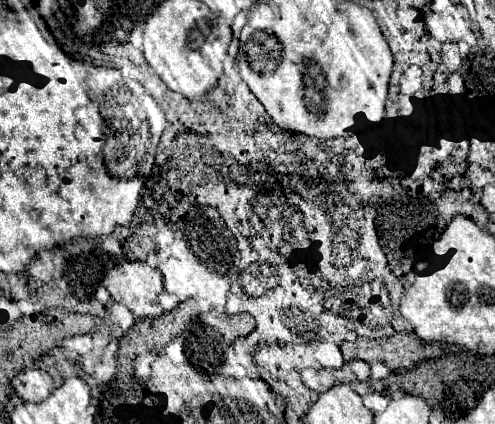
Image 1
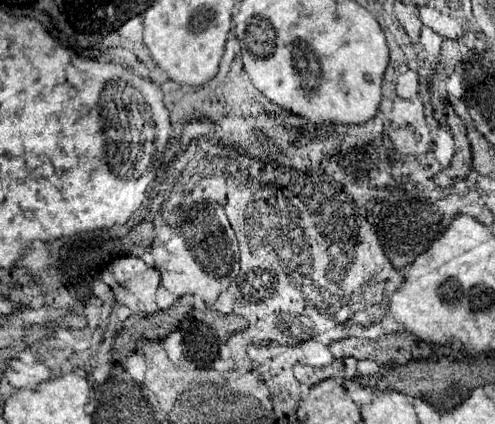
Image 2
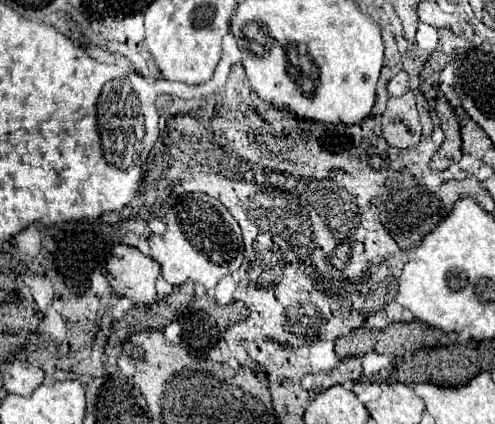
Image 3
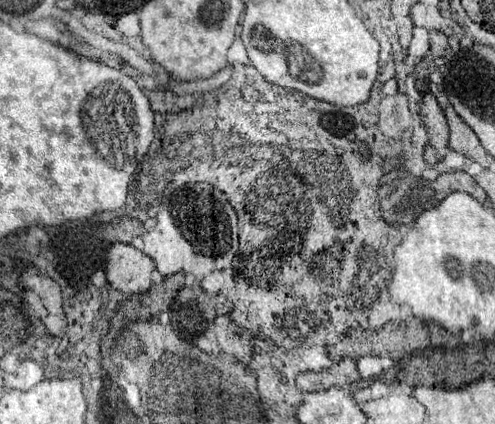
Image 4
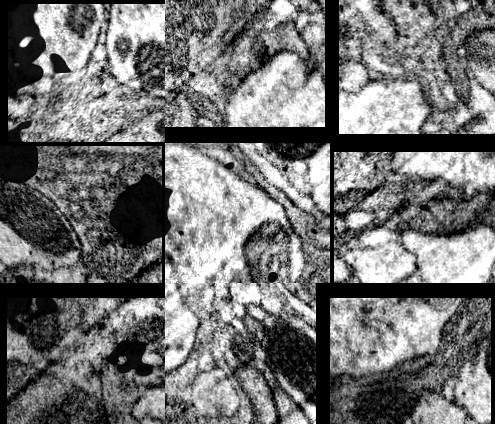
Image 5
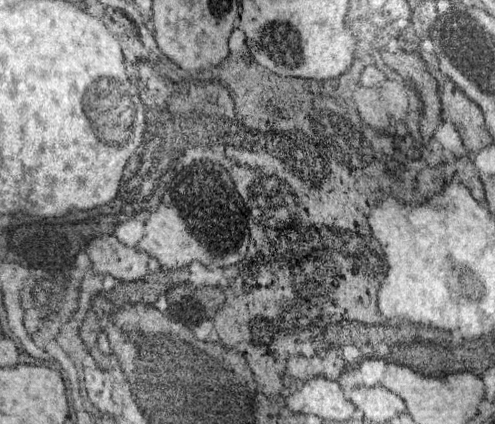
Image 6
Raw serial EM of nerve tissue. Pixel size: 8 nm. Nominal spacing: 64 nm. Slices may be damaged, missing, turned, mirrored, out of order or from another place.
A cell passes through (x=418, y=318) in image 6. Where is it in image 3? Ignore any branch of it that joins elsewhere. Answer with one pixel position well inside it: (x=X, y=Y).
(x=467, y=274)

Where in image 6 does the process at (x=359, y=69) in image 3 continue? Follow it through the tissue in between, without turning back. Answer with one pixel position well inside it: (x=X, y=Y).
(x=292, y=10)

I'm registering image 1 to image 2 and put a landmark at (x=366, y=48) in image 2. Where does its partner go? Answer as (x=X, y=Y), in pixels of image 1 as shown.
(x=367, y=51)

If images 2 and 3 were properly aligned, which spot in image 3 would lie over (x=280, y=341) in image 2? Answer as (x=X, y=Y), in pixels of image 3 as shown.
(x=287, y=342)

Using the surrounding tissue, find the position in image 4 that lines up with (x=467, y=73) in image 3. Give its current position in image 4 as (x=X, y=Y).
(x=459, y=77)

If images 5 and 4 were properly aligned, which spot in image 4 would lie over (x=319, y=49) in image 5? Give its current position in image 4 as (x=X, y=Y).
(x=494, y=192)

